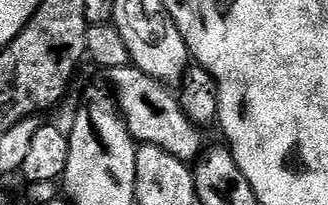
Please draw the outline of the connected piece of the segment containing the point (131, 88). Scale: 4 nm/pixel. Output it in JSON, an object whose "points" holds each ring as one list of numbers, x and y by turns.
{"points":[[128,66,126,68,112,68,109,76,115,83,114,99,117,101,118,111,132,139,139,144,161,146,173,158,184,162,194,162,204,151,203,136,200,125,191,121,181,110,176,93,168,85,155,80,141,69]]}

